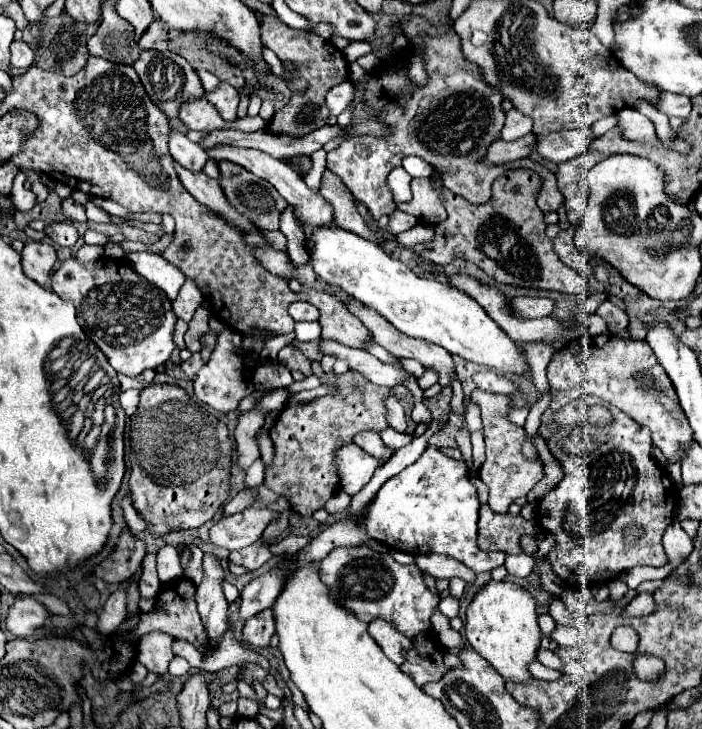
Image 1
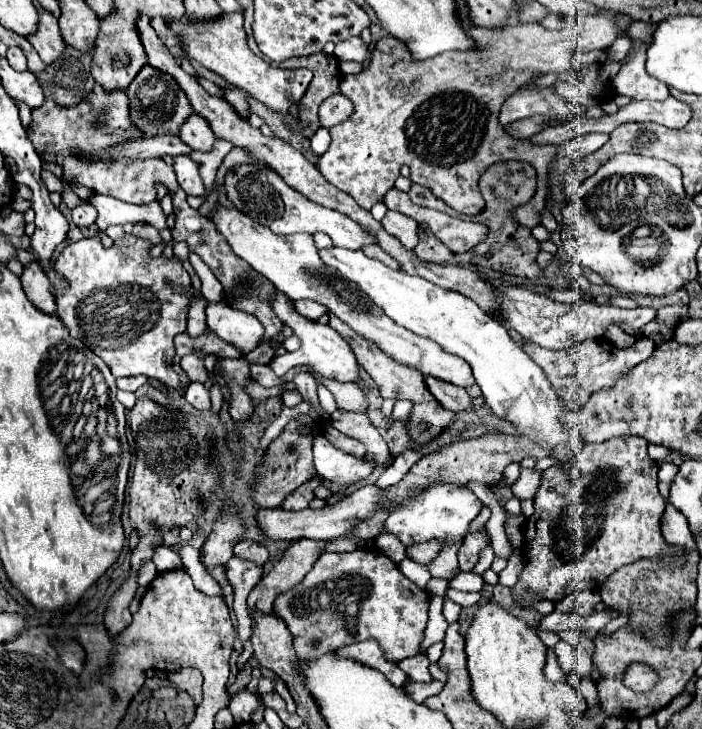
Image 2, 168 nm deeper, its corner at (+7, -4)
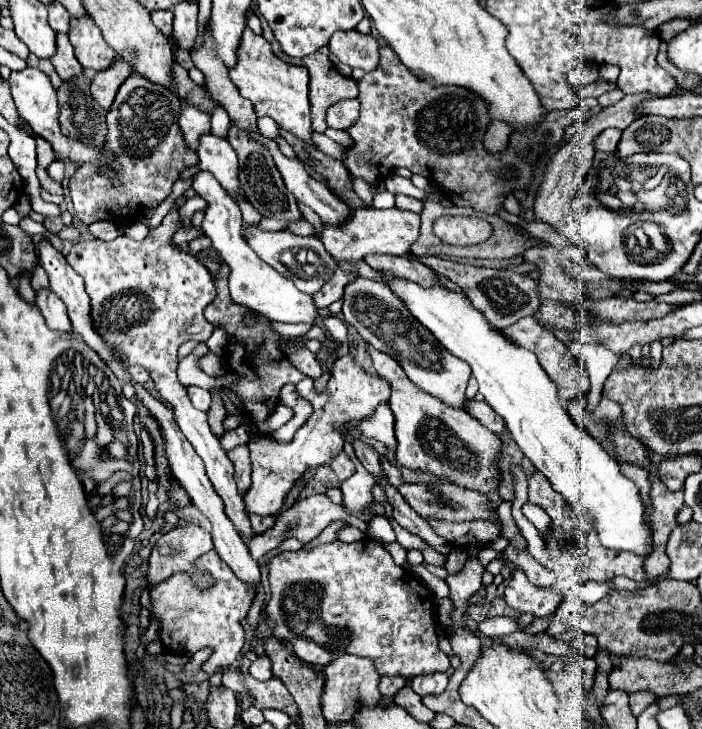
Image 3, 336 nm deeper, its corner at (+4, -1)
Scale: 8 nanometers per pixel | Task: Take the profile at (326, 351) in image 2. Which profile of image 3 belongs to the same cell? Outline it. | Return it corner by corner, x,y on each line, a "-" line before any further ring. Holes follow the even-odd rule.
198,172
192,178
192,188
208,204
206,210
204,210
206,216
204,216
204,222
202,222
202,230
212,240
212,246
218,252
218,256
222,258
222,262
230,268
228,288
230,288
232,302
246,306
246,308
252,308
258,314
266,316
268,320
290,322
290,324
308,322
308,324
314,326
316,320
320,318
320,314
318,314
312,298
308,294
300,292
288,278
278,274
272,266
268,266
266,262
256,258
254,250
242,238
240,208
238,208
236,202
232,202
230,194
220,186
220,182
216,182
216,178
208,172

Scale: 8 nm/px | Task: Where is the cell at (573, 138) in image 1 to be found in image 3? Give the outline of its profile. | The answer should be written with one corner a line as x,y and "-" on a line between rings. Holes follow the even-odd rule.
608,128
604,130
596,140
594,140
594,148
600,150
600,152
614,152
616,150
616,144
620,140
620,130
616,128

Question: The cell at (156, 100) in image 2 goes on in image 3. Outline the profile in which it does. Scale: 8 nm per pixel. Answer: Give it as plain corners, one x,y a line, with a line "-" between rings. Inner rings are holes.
132,74
120,86
114,104
108,110
106,150
118,154
118,160
108,164
108,168
124,174
124,190
116,190
102,174
98,174
96,166
78,168
70,178
70,196
76,216
84,224
110,220
124,226
168,198
180,170
198,162
196,152
192,152
192,148
184,142
184,134
178,126
180,110
182,104
174,90
148,82
148,78
142,78
140,74

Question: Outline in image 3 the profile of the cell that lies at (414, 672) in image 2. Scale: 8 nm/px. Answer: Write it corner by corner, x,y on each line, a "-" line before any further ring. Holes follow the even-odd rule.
384,676
380,682
379,690
382,696
394,696
399,690
406,686
406,683
407,680
405,677

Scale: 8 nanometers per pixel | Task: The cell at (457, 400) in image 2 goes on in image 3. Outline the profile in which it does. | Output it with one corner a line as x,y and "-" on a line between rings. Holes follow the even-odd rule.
468,400
466,404
464,404
464,410
470,414
470,416
474,416
476,420
480,420
490,432
494,432
494,434
498,434
498,432
502,432
502,430
506,430
506,426
504,426
504,420
486,404
486,402
478,402
478,400

